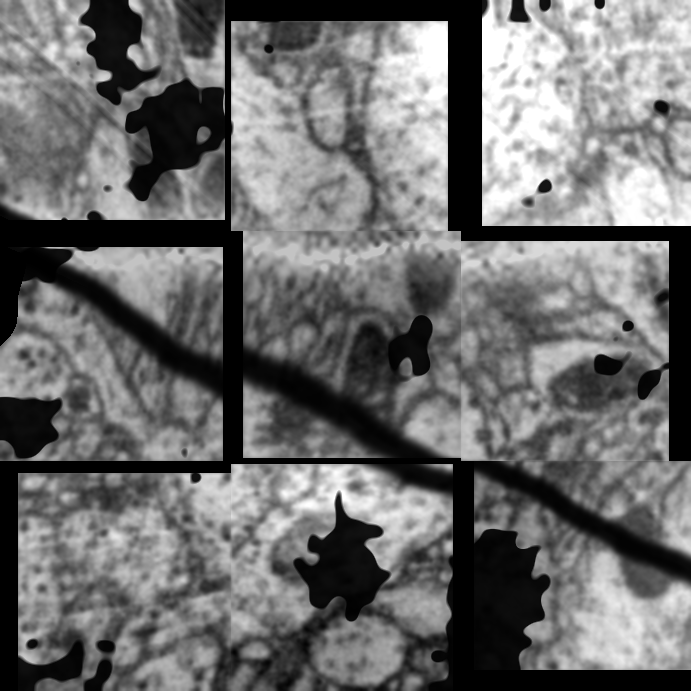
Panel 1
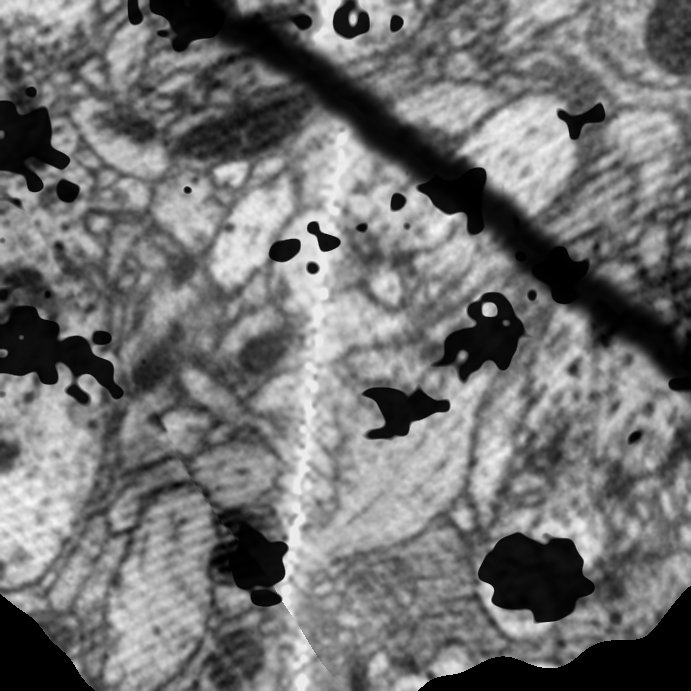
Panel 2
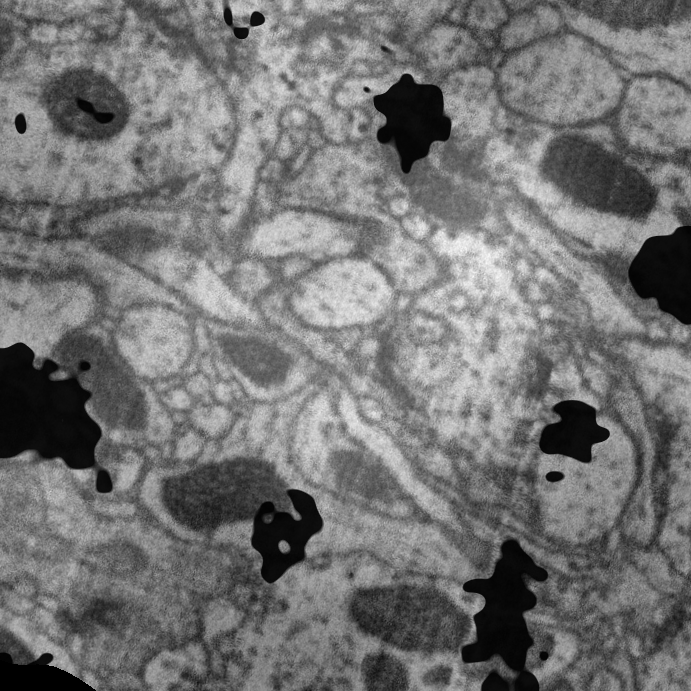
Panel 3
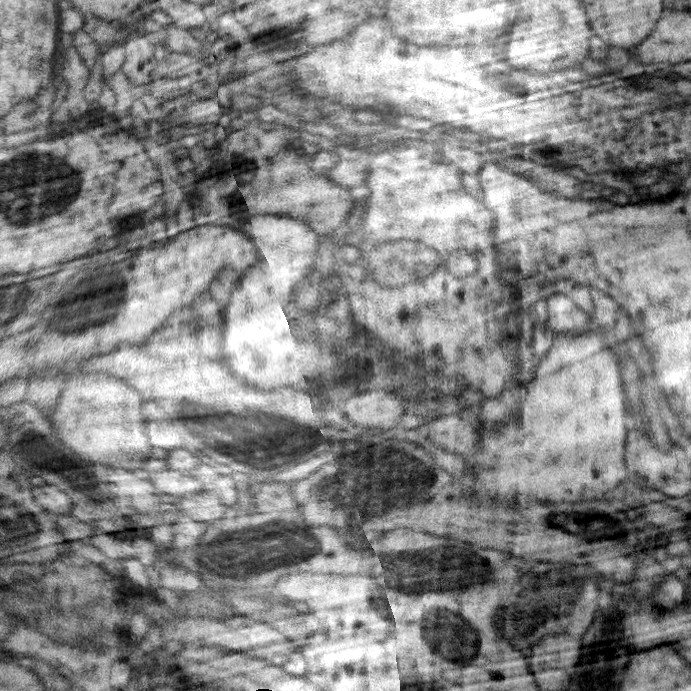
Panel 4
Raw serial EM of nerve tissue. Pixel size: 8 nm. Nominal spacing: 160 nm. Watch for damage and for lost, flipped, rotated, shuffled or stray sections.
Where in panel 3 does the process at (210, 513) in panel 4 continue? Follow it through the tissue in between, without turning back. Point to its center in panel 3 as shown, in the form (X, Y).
(215, 420)

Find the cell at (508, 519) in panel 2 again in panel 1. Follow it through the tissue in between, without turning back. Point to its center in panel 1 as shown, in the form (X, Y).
(91, 438)

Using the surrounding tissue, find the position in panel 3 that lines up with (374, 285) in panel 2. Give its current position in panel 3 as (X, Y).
(363, 384)

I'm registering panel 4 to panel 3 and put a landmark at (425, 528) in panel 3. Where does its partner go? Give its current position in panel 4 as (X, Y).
(450, 495)

